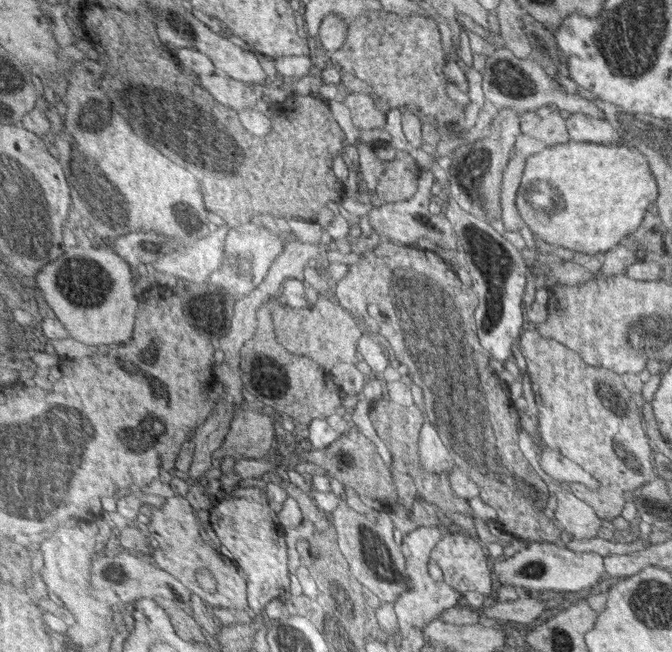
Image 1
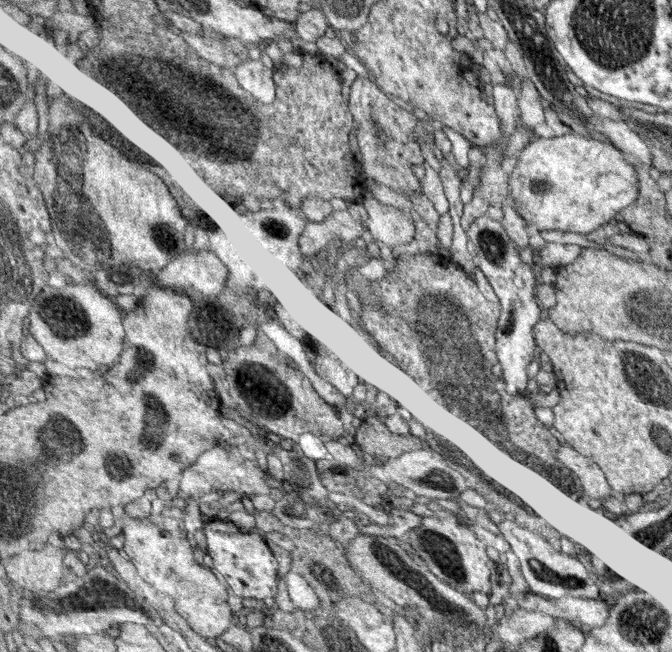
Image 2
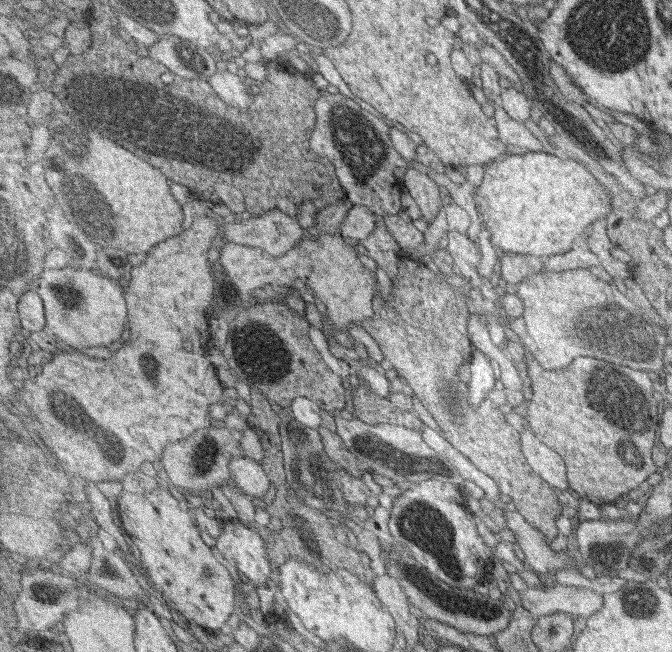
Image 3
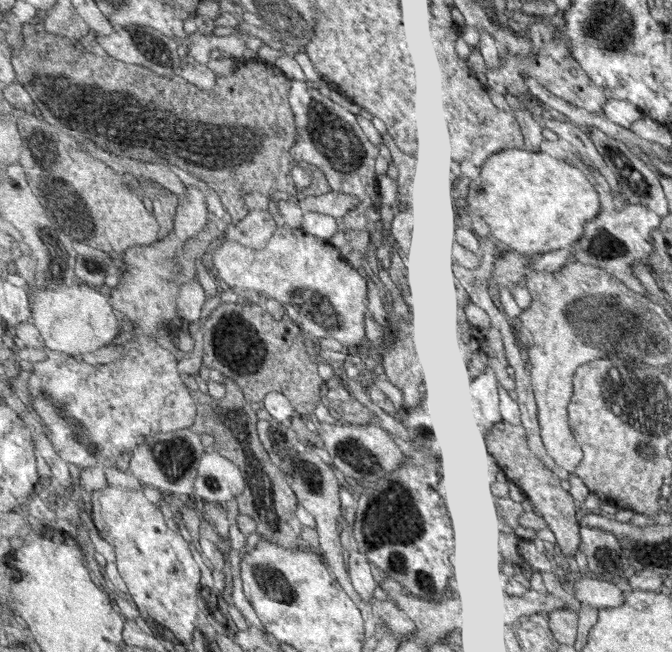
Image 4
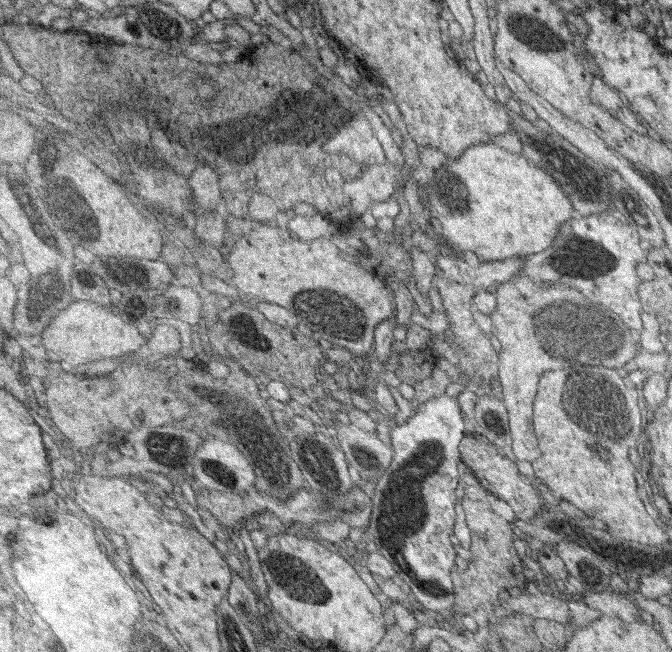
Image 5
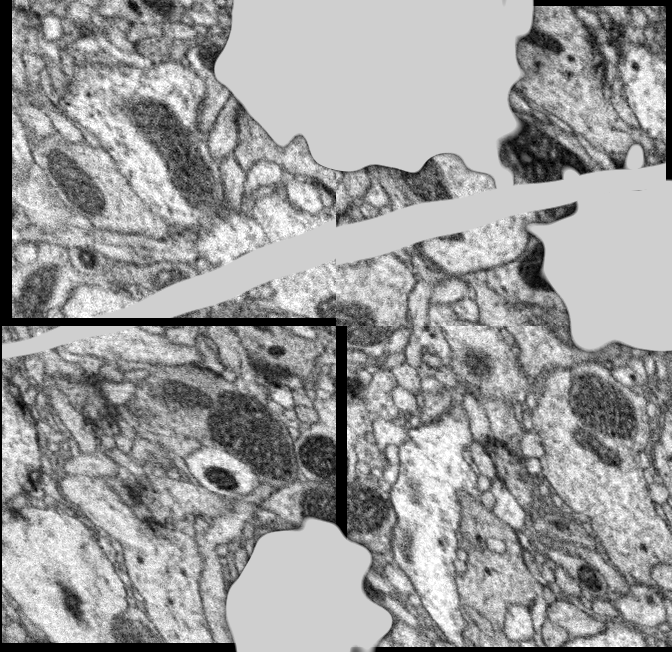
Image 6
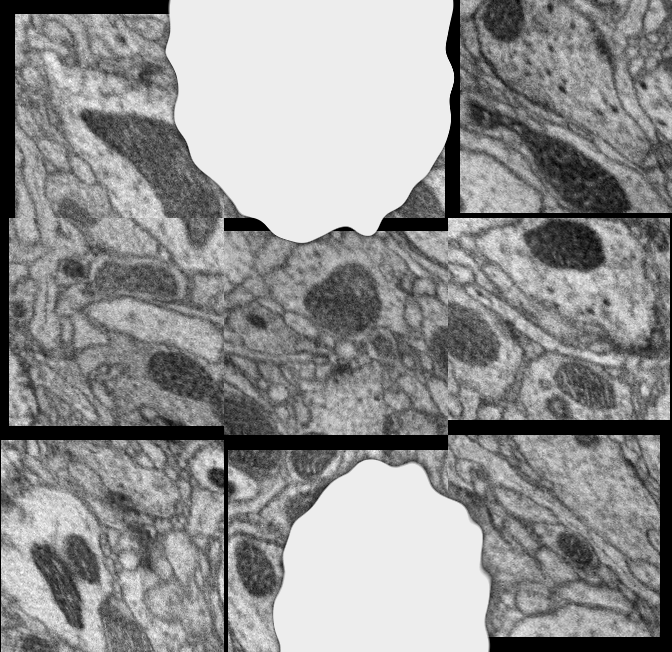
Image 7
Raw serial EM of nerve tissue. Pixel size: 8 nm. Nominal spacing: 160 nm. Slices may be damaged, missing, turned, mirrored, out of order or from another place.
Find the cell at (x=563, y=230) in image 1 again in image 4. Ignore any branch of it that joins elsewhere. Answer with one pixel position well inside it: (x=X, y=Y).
(x=535, y=204)

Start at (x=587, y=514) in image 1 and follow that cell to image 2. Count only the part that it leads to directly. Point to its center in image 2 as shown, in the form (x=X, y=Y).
(x=595, y=483)

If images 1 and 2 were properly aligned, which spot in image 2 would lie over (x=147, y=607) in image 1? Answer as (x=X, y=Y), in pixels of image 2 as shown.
(x=133, y=635)

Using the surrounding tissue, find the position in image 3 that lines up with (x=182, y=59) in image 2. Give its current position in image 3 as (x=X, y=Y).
(x=169, y=82)

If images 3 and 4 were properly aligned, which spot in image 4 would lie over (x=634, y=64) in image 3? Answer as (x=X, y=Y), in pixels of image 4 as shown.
(x=640, y=63)

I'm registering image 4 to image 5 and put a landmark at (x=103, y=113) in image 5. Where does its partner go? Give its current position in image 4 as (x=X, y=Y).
(x=85, y=118)

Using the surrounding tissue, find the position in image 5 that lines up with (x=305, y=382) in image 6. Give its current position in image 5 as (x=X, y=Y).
(x=289, y=370)

